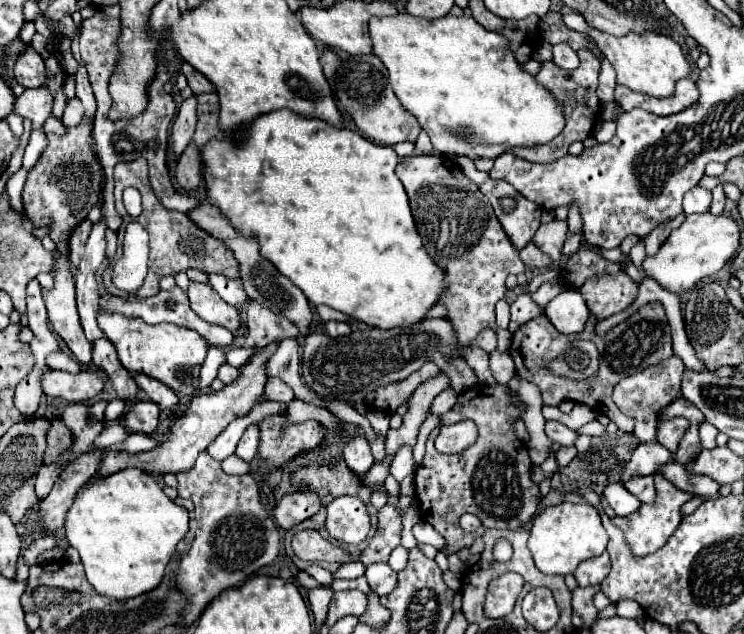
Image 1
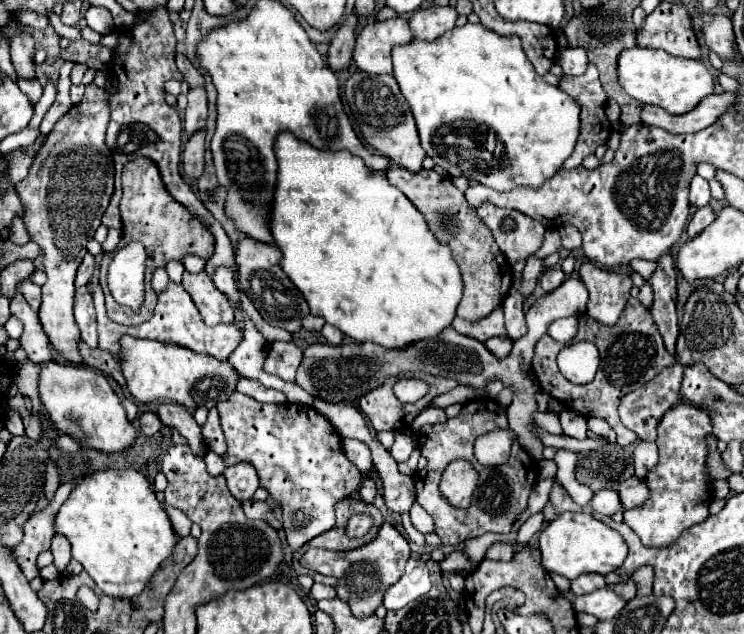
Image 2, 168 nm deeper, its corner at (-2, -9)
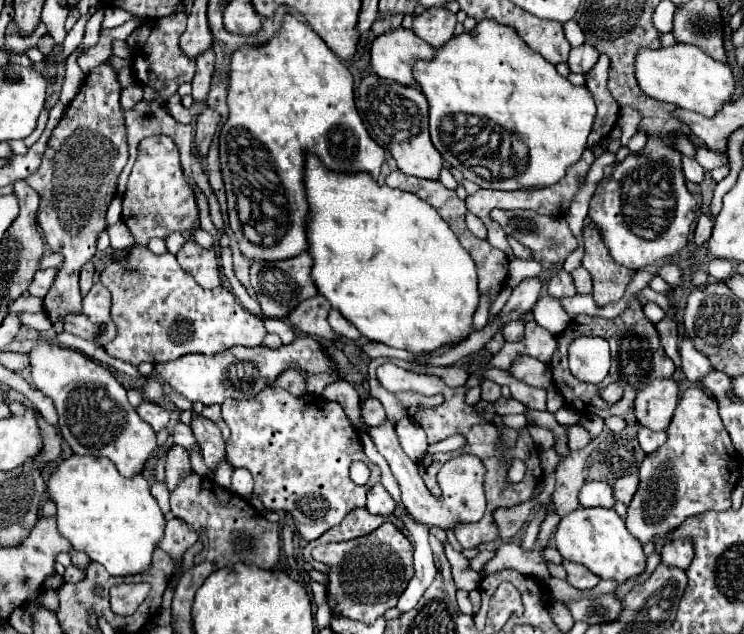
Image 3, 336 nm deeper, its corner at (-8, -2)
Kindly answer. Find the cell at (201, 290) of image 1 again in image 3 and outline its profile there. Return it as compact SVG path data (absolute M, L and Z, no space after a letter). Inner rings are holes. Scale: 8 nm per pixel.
M194 240L184 242L180 252L176 254L178 262L186 272L190 272L202 288L216 288L222 284L218 270L218 256L214 248L202 248Z

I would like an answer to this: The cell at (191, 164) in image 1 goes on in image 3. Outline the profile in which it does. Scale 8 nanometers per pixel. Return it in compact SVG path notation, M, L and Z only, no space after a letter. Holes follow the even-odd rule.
M206 108L198 120L196 120L196 148L198 148L198 154L200 156L206 156L208 154L208 148L210 148L210 142L212 142L212 136L216 132L216 126L220 122L220 114L212 108Z

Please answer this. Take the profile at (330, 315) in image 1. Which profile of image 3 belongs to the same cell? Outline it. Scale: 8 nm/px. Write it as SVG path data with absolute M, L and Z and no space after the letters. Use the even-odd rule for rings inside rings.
M316 294L314 298L308 298L300 302L290 314L288 320L304 334L314 336L314 338L324 338L324 340L338 340L340 336L330 328L328 324L328 312L330 304L324 296Z

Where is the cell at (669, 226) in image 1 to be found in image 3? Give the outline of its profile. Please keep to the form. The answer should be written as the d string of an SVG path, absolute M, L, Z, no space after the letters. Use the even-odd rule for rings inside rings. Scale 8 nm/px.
M664 318L656 328L658 328L660 342L662 342L662 348L664 348L666 356L676 366L680 366L680 360L678 360L678 330L676 330L676 320L674 318Z

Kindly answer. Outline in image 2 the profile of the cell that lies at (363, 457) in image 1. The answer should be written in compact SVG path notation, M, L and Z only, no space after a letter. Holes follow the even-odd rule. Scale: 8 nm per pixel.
M362 475L362 485L360 485L360 495L364 503L372 503L376 497L376 483L370 475Z

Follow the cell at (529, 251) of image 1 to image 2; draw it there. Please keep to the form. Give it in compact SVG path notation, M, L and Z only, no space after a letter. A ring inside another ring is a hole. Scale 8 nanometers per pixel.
M560 267L546 269L546 271L542 273L542 277L540 277L540 285L542 285L542 289L544 289L546 293L550 293L550 291L554 291L554 287L560 285L564 279L566 279L566 275L564 275L564 271L562 271Z

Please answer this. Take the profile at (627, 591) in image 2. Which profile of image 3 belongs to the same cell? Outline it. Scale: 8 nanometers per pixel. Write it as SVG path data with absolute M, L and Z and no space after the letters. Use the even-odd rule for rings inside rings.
M674 540L662 548L662 564L672 564L676 568L688 568L694 558L692 540Z

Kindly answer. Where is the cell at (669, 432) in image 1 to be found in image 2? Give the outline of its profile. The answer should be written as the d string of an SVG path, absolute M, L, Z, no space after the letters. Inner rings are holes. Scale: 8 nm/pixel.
M680 403L668 411L658 423L658 451L660 463L656 471L648 473L646 485L650 487L652 497L644 507L624 513L624 523L640 537L644 547L666 549L692 525L708 517L708 505L712 501L708 493L708 475L704 471L706 459L706 441L704 435L712 431L708 415L690 403Z

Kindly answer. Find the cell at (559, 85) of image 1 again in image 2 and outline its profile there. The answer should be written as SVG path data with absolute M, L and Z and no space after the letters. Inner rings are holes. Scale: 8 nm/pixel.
M588 63L586 73L580 75L580 77L566 77L566 75L564 75L564 77L560 79L560 85L558 85L558 87L560 87L564 93L568 93L568 95L580 105L580 137L578 137L578 141L576 141L576 147L574 147L572 155L570 155L570 157L562 163L562 167L560 167L560 169L564 169L564 171L568 171L568 169L578 167L586 155L592 155L592 153L596 151L596 147L600 147L600 145L604 145L604 143L608 141L608 137L610 137L610 133L612 133L612 125L610 125L610 121L608 121L608 117L606 117L606 113L604 113L604 107L606 107L606 99L608 99L608 97L604 95L604 89L602 89L602 85L600 85L600 81L598 81L596 65Z

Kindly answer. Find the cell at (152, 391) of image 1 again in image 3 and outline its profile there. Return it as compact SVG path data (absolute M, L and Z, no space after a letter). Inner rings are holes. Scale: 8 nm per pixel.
M192 414L192 432L202 448L202 456L204 456L204 462L210 470L216 470L220 462L224 462L226 458L226 442L222 438L222 432L220 428L206 420L204 416L196 416Z

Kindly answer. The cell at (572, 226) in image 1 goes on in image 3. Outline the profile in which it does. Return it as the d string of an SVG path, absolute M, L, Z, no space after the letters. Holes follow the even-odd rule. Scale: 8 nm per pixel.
M584 268L574 270L574 272L572 272L572 278L574 278L574 284L576 284L578 294L592 294L592 282L590 282L590 274L588 274Z

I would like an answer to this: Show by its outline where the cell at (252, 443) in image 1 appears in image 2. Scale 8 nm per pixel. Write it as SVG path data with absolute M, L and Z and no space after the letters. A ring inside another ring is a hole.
M248 461L226 467L224 477L226 477L230 493L240 501L250 499L254 495L254 491L258 489L258 485L260 485L258 483L258 473L256 473L254 465L248 463Z

